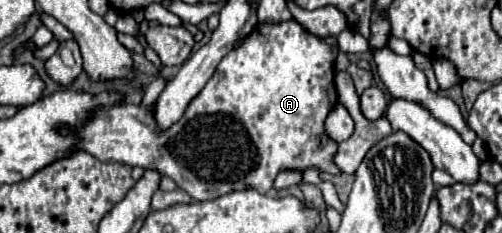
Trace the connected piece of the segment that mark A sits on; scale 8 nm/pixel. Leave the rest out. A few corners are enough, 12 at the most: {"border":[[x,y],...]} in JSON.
{"border":[[259,23],[183,117],[79,127],[103,163],[195,201],[337,175],[337,43]]}

